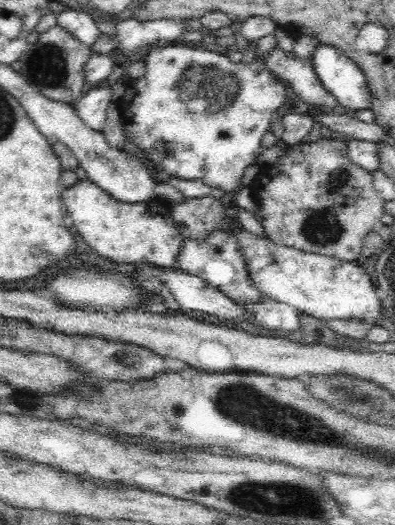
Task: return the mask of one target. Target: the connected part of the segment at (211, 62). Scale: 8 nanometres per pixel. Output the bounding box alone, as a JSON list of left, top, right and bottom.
[117,45,289,193]

